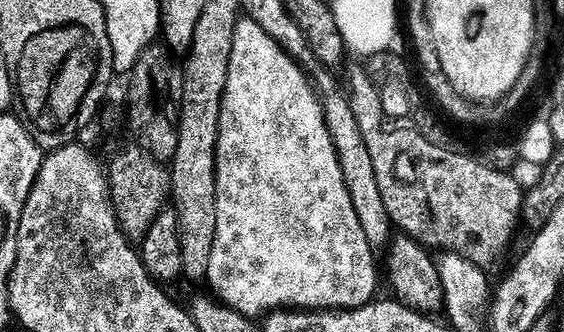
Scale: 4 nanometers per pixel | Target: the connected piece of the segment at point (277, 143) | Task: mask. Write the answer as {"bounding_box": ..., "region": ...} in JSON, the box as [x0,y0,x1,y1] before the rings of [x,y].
{"bounding_box":[206,16,381,316],"region":[[[250,16],[240,17],[233,32],[232,55],[229,56],[228,66],[228,82],[225,84],[223,103],[220,104],[220,124],[219,135],[216,140],[215,154],[215,239],[213,240],[213,252],[209,256],[209,268],[207,269],[206,281],[211,282],[211,286],[215,289],[215,294],[220,303],[229,306],[238,313],[246,316],[266,315],[268,312],[350,312],[359,309],[360,306],[367,305],[376,297],[375,285],[381,282],[381,274],[375,271],[376,251],[372,250],[369,240],[365,240],[365,232],[361,232],[361,224],[357,220],[357,212],[353,212],[353,200],[349,200],[349,188],[345,184],[345,178],[342,175],[341,164],[338,160],[338,152],[335,149],[334,140],[331,139],[329,128],[324,118],[324,103],[319,103],[319,98],[315,95],[313,87],[307,83],[307,78],[303,75],[303,66],[284,50],[284,46],[274,39],[273,36],[266,31],[265,25],[255,22]]]}

